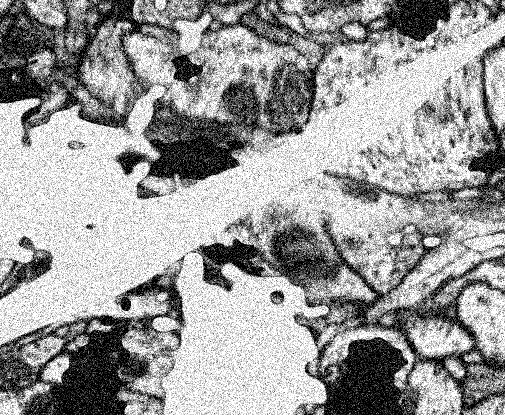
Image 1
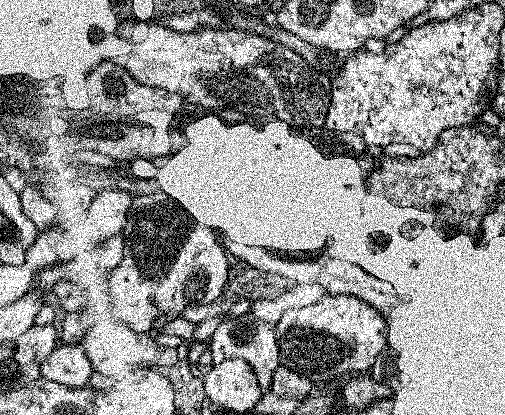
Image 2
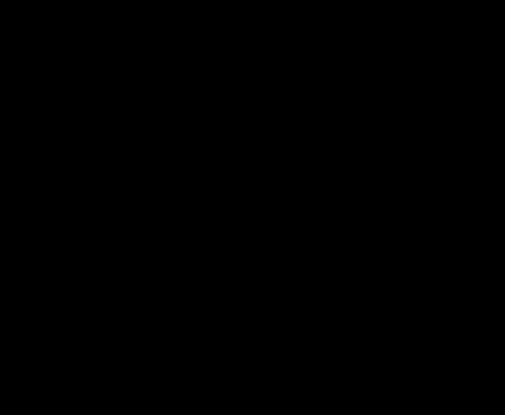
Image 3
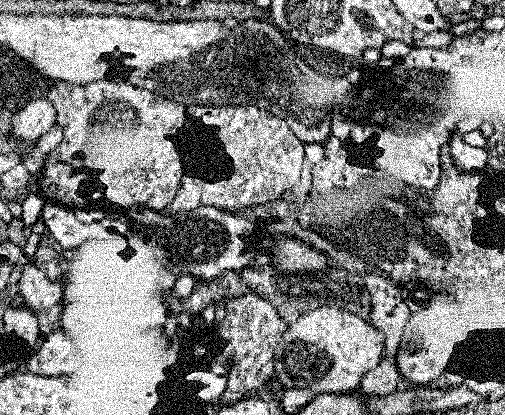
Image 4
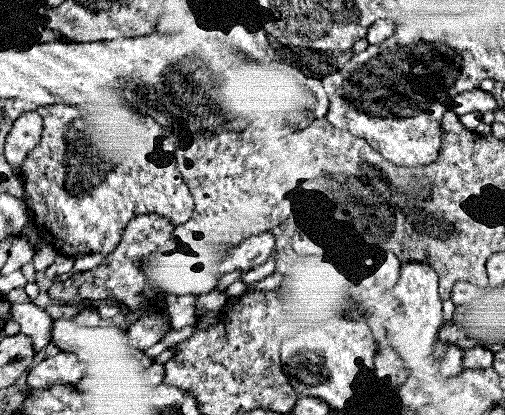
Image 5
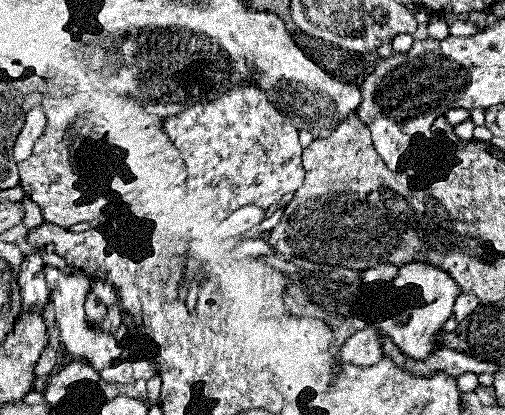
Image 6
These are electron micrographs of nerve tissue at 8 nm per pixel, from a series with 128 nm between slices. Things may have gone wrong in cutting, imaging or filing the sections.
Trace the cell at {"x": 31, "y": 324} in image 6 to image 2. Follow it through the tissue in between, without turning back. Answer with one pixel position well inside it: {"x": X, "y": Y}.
{"x": 11, "y": 366}

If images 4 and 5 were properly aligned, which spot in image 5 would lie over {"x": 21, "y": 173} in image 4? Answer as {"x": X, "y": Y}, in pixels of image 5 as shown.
{"x": 22, "y": 190}

